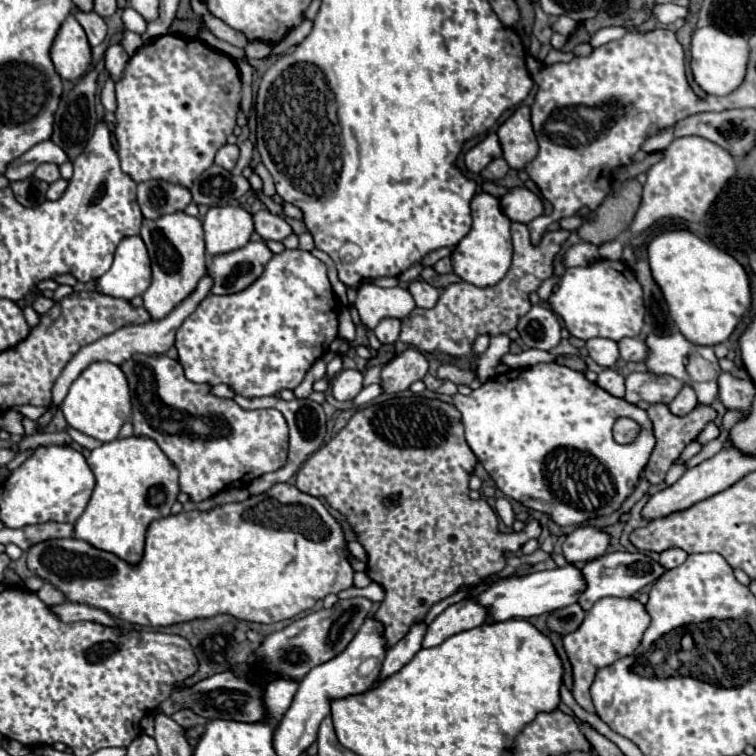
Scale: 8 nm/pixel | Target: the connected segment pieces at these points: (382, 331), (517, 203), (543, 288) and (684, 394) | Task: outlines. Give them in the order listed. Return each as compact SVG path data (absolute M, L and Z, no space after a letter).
M381 320L381 324L375 328L375 336L381 344L395 344L399 338L399 320Z
M513 188L501 198L501 210L511 222L529 224L531 220L543 214L543 204L527 188Z
M551 276L551 278L547 278L541 286L539 286L539 290L537 290L537 294L539 294L539 298L545 302L549 296L551 296L551 292L553 292L553 288L559 284L559 276Z
M685 384L681 388L681 392L675 396L675 400L669 404L669 410L677 416L683 416L683 414L689 414L693 408L697 406L697 396L695 396L695 390Z

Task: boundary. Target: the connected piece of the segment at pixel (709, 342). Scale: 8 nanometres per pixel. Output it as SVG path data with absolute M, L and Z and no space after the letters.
M675 230L675 232L663 232L655 236L649 242L649 266L653 272L653 278L663 290L663 296L667 300L671 318L675 326L681 330L681 334L699 346L717 346L721 342L727 342L741 318L751 310L751 282L745 272L745 268L727 252L715 248L709 240L697 238L695 234L687 230Z

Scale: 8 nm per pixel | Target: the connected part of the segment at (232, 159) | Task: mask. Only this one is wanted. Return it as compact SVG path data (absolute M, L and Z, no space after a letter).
M225 144L223 148L219 148L219 152L215 156L215 164L221 166L221 168L225 168L225 170L231 170L235 166L237 158L239 158L237 144Z

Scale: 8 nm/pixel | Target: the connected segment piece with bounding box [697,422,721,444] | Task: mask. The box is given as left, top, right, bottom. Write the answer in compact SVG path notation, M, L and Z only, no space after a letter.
M709 422L707 426L705 426L705 430L701 432L701 436L697 436L697 440L701 442L701 444L707 444L707 442L711 442L711 440L715 440L717 436L719 436L719 426L715 424L715 422Z

